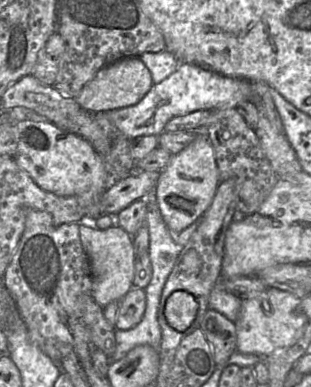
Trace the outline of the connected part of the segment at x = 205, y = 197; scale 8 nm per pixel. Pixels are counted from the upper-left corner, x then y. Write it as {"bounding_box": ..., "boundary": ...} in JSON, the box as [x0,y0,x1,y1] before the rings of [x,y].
{"bounding_box":[154,133,220,233],"boundary":[[[199,133],[187,147],[172,155],[155,187],[154,196],[168,229],[179,233],[200,220],[210,207],[220,181],[213,145],[205,133]]]}

